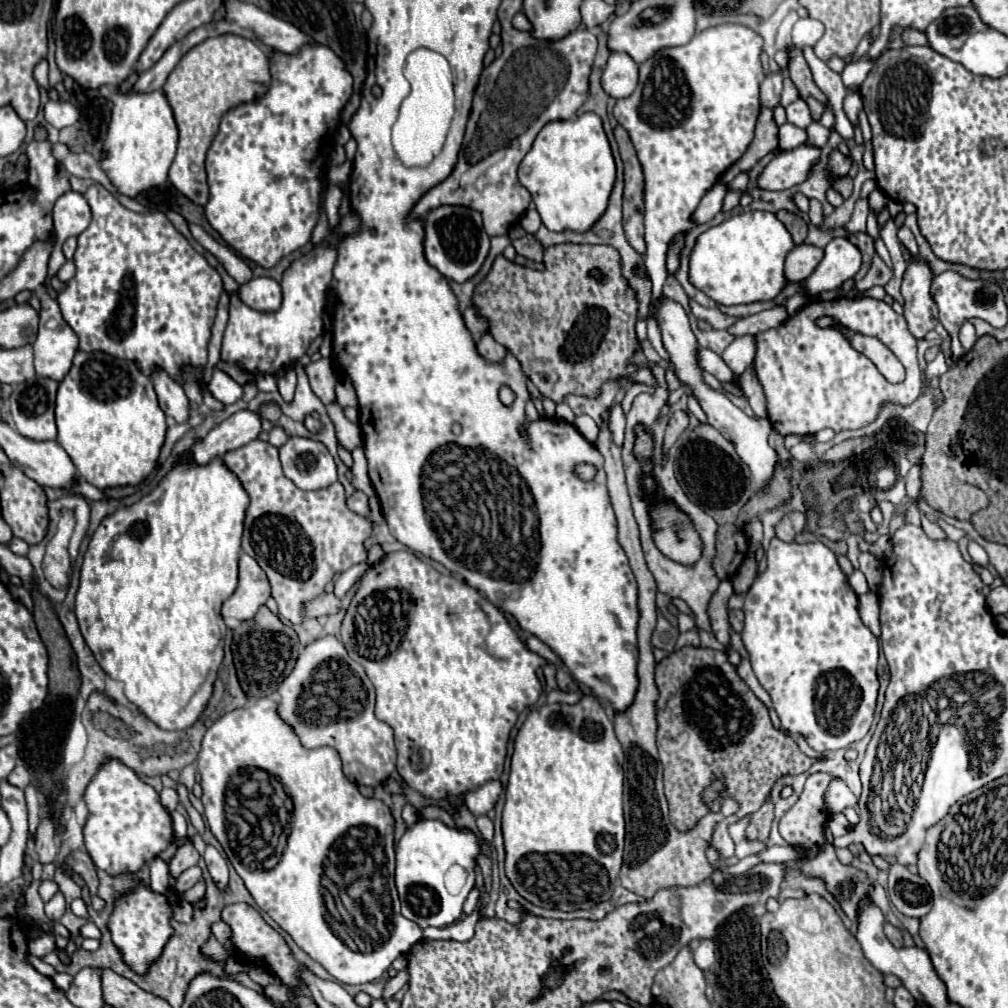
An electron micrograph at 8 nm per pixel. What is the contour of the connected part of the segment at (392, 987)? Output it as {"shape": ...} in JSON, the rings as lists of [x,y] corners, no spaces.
{"shape":[[[407,969],[399,971],[399,973],[397,973],[397,977],[393,977],[393,979],[389,979],[389,981],[387,981],[383,999],[385,999],[385,1001],[389,1001],[389,999],[391,999],[391,995],[395,995],[395,993],[405,985],[405,983],[407,983]]]}

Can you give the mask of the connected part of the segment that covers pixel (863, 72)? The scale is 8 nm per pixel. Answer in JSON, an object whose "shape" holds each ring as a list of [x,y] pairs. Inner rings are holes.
{"shape":[[[865,55],[863,59],[859,59],[859,61],[855,61],[855,63],[849,63],[847,67],[845,67],[845,71],[843,71],[843,83],[845,83],[845,87],[851,91],[851,89],[857,89],[857,87],[861,87],[861,83],[863,83],[863,79],[867,77],[867,73],[871,71],[871,67],[873,67],[873,63],[869,61],[869,57]]]}

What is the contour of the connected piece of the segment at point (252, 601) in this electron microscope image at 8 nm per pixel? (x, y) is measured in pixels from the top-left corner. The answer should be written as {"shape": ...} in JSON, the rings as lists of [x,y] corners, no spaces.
{"shape":[[[247,553],[239,559],[239,585],[235,593],[221,605],[221,615],[247,621],[253,619],[257,609],[265,605],[267,597],[271,595],[271,587],[267,575],[261,571],[257,561]]]}

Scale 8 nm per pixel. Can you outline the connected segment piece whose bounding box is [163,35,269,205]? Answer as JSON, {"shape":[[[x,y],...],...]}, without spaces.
{"shape":[[[219,35],[205,39],[189,49],[177,67],[169,73],[163,93],[173,109],[179,129],[179,145],[173,165],[169,169],[169,181],[173,187],[189,197],[197,205],[205,205],[209,199],[209,185],[205,179],[205,153],[221,115],[245,99],[253,99],[257,91],[265,91],[269,85],[269,59],[251,41],[239,35]]]}

